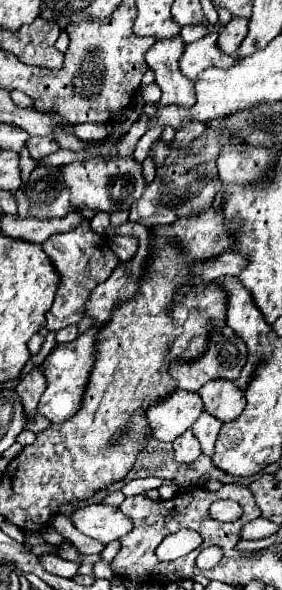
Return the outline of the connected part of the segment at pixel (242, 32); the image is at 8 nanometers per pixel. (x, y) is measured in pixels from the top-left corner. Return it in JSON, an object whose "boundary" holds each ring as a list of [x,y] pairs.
{"boundary":[[[234,17],[224,29],[218,31],[218,47],[222,49],[222,53],[226,55],[234,55],[236,49],[240,47],[240,43],[244,41],[248,33],[248,19],[238,19]]]}

